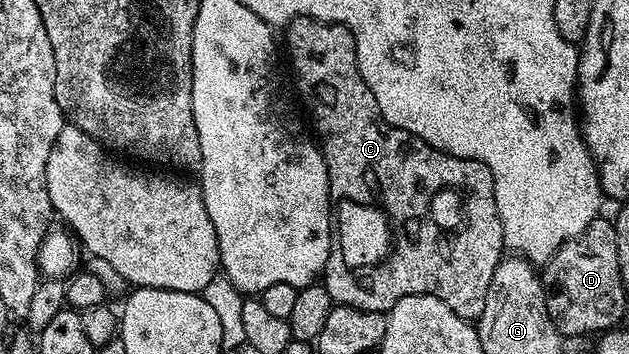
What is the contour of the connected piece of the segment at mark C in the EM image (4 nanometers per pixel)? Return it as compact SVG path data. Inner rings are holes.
M299 17L290 20L285 31L286 51L290 54L290 67L294 70L295 81L298 82L298 91L302 94L302 99L306 102L306 107L310 110L311 117L314 118L315 128L313 127L313 130L316 132L316 135L316 130L318 130L319 136L317 135L317 138L320 140L322 155L326 159L331 196L338 201L351 199L357 203L377 205L381 210L386 212L391 224L396 228L396 238L393 240L392 250L386 256L384 261L371 266L369 270L365 272L367 275L362 275L359 279L352 280L351 283L327 282L325 284L326 291L334 299L335 304L343 307L364 309L365 311L381 311L383 313L390 312L390 310L396 305L396 301L400 301L404 297L412 297L413 295L431 295L440 301L444 301L444 305L448 305L448 309L452 309L452 313L456 313L461 319L476 321L484 313L484 301L488 297L488 285L492 285L492 277L496 273L498 263L504 257L502 222L500 221L500 213L498 212L498 206L496 205L496 197L494 196L492 173L483 163L478 163L474 159L461 159L455 155L444 153L440 149L428 145L420 137L416 137L412 133L408 133L399 127L392 126L392 124L382 116L380 113L380 105L376 105L376 97L372 97L370 84L367 80L362 78L362 74L358 68L354 35L344 26L344 24L325 23L319 19ZM410 215L418 215L418 223L406 223L406 219L410 219Z

